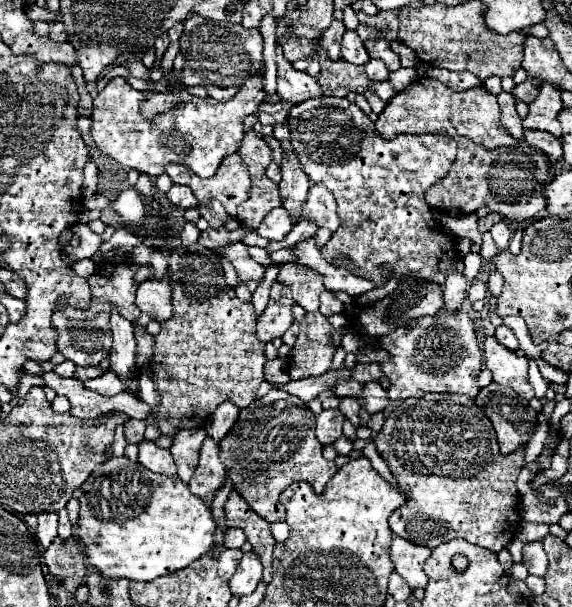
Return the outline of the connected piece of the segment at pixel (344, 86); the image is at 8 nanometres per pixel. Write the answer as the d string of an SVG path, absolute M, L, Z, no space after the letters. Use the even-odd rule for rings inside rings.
M319 50L319 54L321 54L321 76L317 78L317 82L323 86L325 96L343 98L349 92L357 92L367 98L367 102L371 104L372 112L375 114L379 114L385 108L387 102L383 102L377 94L369 92L371 80L365 76L363 68L349 64L347 60L331 62L325 58L323 50Z

